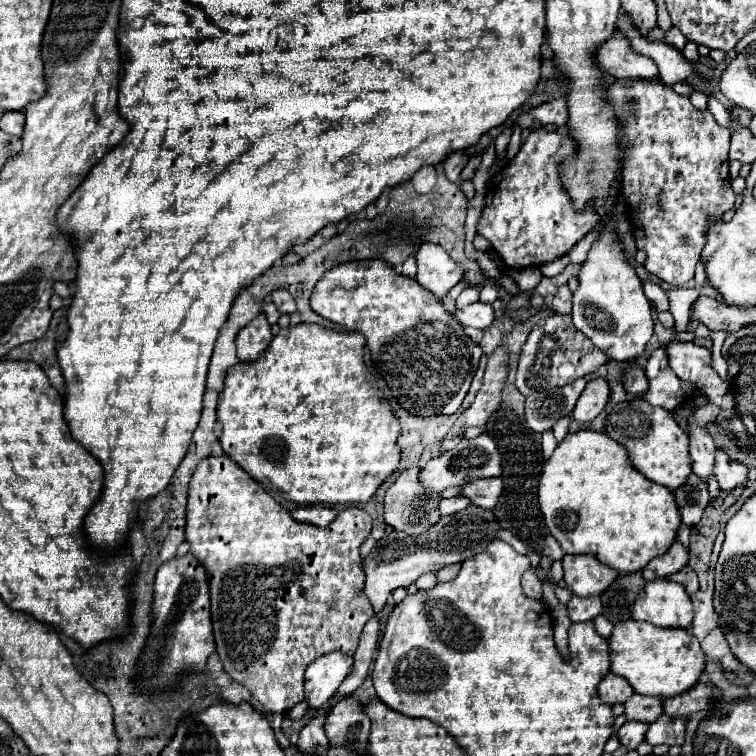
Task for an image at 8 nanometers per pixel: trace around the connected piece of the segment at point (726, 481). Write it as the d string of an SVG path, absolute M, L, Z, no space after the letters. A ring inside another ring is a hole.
M716 449L716 461L714 461L714 475L720 483L720 489L734 489L736 485L746 481L748 467L740 461L734 461L728 457L724 449Z

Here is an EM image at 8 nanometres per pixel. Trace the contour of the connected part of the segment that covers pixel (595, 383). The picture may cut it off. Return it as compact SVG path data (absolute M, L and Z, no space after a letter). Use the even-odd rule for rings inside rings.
M596 377L586 383L572 417L580 423L594 421L602 413L606 401L608 401L608 383L604 377Z

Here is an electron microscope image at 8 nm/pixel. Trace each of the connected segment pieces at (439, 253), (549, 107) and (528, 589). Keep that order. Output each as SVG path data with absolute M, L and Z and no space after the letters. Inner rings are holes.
M422 243L412 247L412 257L416 259L416 281L432 291L438 299L444 299L446 291L454 287L460 279L464 269L460 269L448 253L434 243Z
M556 97L552 101L546 101L538 107L532 107L528 111L536 121L540 121L540 125L566 125L568 121L568 101L564 97Z
M528 569L522 577L522 591L530 599L542 599L542 583L538 581L538 577L532 569Z

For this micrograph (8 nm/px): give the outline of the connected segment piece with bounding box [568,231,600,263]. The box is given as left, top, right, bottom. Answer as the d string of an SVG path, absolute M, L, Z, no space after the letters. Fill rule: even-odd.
M590 231L588 235L584 235L584 237L572 247L572 251L568 253L570 263L580 263L580 261L584 261L586 255L588 255L588 251L590 251L590 245L596 243L598 235L600 235L600 233L596 233L596 231Z

